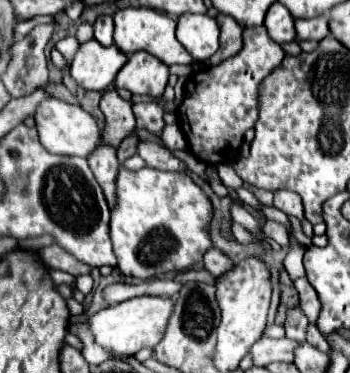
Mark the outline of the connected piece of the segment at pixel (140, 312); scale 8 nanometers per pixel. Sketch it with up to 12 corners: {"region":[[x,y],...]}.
{"region":[[138,296],[88,322],[102,348],[136,354],[166,332],[172,298]]}

